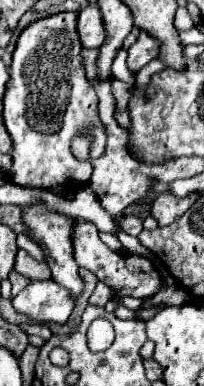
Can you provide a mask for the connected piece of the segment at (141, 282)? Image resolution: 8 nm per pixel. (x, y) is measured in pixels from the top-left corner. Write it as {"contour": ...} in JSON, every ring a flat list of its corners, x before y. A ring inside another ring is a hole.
{"contour":[[76,221,74,233,72,233,72,245,74,245,76,263,92,271,98,277,98,281,106,283,116,293,116,297,136,297,144,301,144,299,152,299,162,289,162,277,158,269,150,263,150,259,140,257,140,255,110,251,98,237,98,229,94,223]]}

